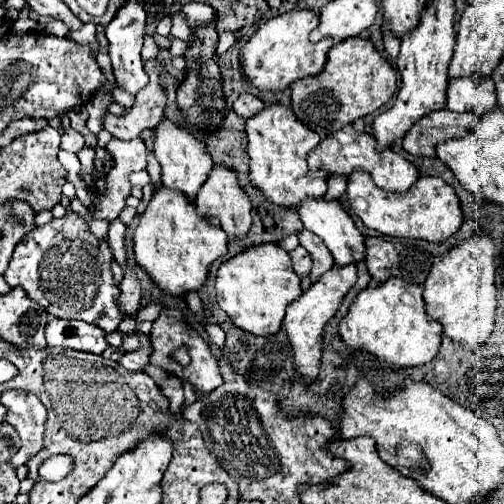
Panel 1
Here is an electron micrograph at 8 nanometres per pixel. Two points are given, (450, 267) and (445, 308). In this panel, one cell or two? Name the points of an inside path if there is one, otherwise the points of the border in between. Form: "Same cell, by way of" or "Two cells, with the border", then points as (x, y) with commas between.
Same cell, by way of (448, 288)

